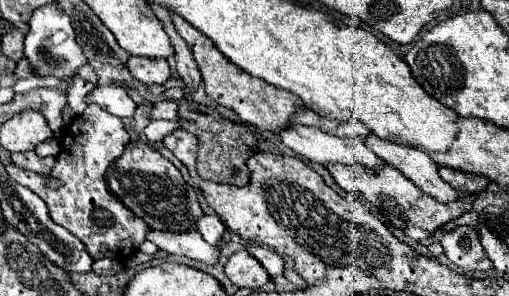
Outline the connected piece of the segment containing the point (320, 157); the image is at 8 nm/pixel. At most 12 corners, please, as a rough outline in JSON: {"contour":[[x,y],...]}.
{"contour":[[315,126],[281,130],[279,140],[299,156],[327,164],[385,162],[361,138],[339,138]]}

